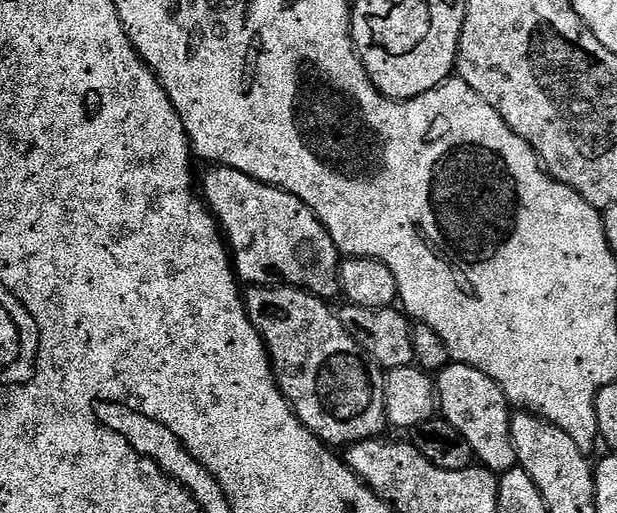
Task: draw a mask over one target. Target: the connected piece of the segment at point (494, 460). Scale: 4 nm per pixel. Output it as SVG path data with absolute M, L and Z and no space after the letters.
M452 362L440 371L434 383L439 415L470 442L473 457L489 472L497 474L517 467L516 447L512 441L514 412L498 382L482 374L482 370L474 370L474 366Z

